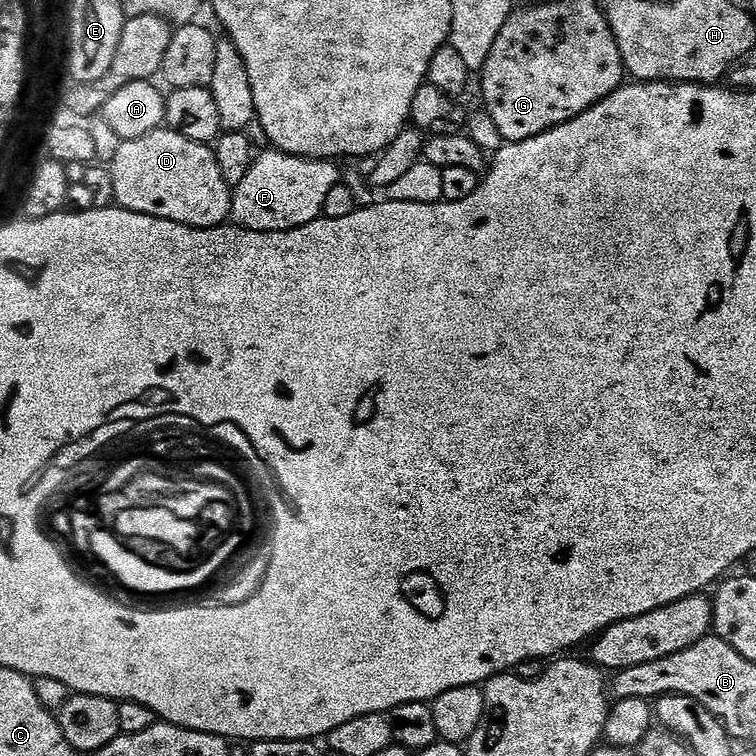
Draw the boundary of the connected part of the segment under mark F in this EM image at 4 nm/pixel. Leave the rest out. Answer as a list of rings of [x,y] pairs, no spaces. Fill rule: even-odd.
[[[275,150],[261,151],[232,193],[231,219],[252,232],[285,232],[321,219],[326,194],[342,180],[336,168],[331,160],[307,160]]]

